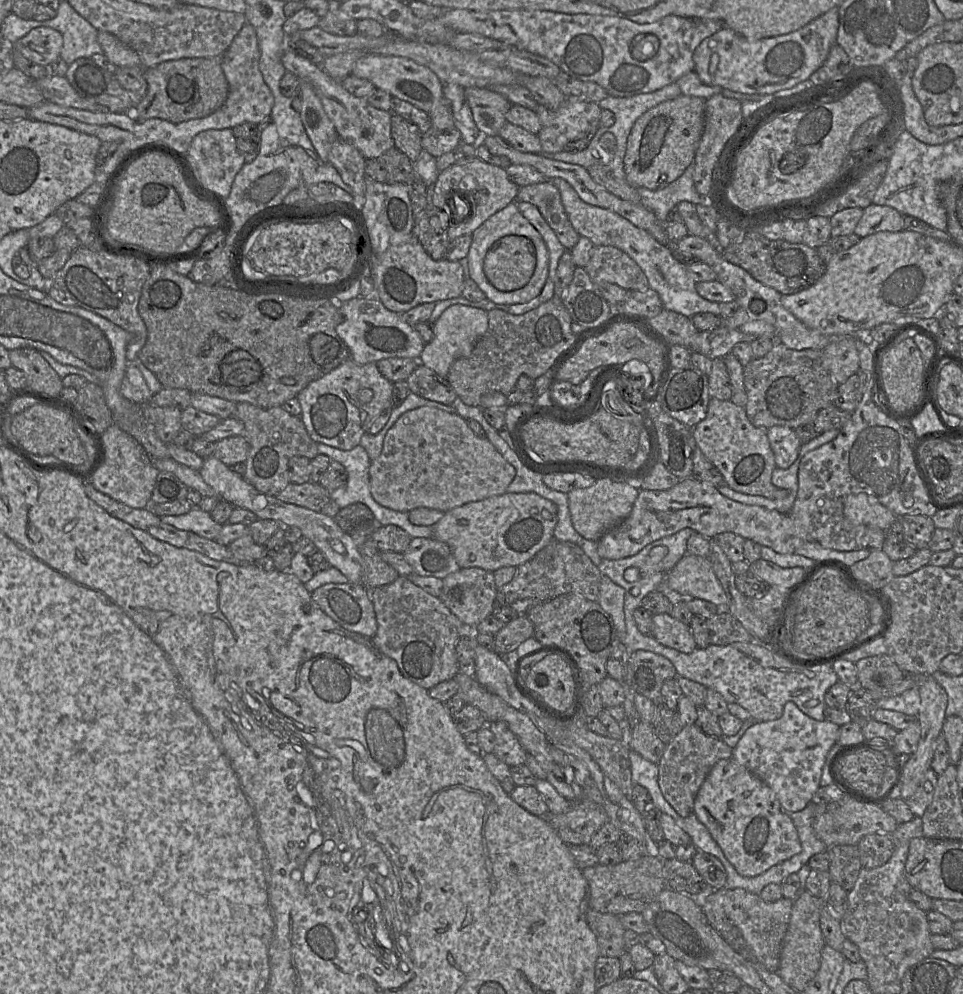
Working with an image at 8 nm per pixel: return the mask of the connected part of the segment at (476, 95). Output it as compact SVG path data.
M468 87L465 96L482 136L497 136L512 104L489 88Z

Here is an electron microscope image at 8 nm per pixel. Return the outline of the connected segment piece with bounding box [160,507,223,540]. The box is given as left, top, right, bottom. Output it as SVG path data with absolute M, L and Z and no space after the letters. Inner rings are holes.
M193 507L192 510L183 515L166 515L161 516L160 519L177 529L191 531L210 540L218 538L223 526L214 521L210 513L199 507Z

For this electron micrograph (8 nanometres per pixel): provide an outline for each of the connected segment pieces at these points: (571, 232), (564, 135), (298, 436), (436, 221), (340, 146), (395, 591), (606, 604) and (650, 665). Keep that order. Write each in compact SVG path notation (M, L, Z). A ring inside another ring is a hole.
M551 181L520 187L516 201L536 206L566 250L577 244L580 235L569 221L560 191Z
M566 99L555 110L538 104L535 113L538 115L541 124L541 129L537 134L542 146L541 154L554 154L564 151L565 146L570 141L585 136L587 132L596 132L600 127L601 111L597 103L585 99Z
M237 403L232 416L244 424L243 437L250 445L244 479L258 491L277 496L289 483L288 461L293 456L309 460L319 454L317 443L308 435L300 416L289 414L283 407L261 408Z
M429 204L415 216L412 235L433 260L443 259L449 244L449 216L442 209Z
M339 138L333 143L328 154L328 163L352 189L355 200L359 200L365 193L365 162L366 159L352 144Z
M400 575L392 583L368 590L377 620L377 631L371 638L376 648L397 663L405 678L427 691L440 682L453 679L462 669L457 659L456 643L468 629L444 602Z
M602 575L598 603L611 615L621 643L625 644L626 624L624 614L625 590L608 576Z
M637 650L627 660L624 682L657 705L657 702L663 702L661 687L664 681L676 676L677 671L669 659L654 652Z

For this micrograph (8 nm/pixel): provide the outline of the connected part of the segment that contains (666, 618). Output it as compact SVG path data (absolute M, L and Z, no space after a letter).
M669 613L653 615L653 637L662 645L683 653L691 653L697 648L690 625Z

